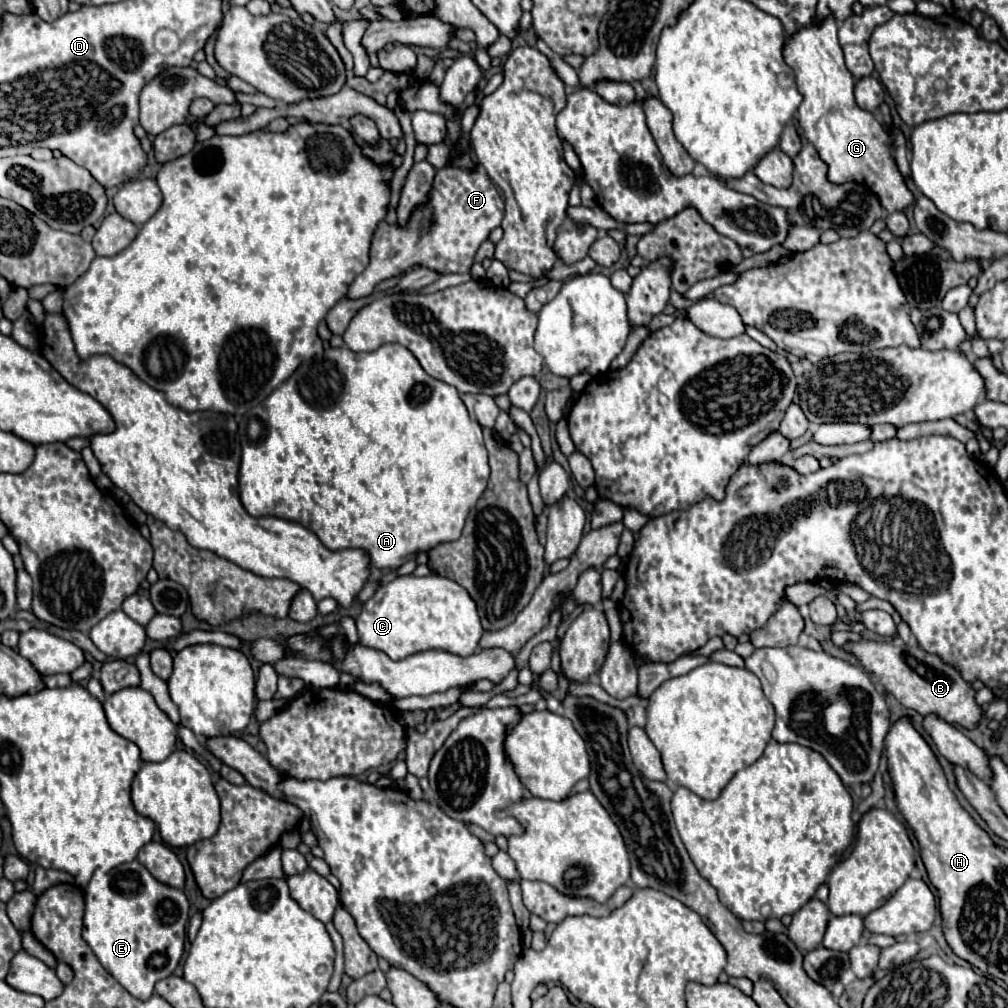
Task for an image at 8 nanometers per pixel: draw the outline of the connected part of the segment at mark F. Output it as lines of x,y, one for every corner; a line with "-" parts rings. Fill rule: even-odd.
451,166
437,170
429,206
417,208
405,228
379,222
371,242
371,262
359,276
355,276
345,298
359,300
371,296
379,282
393,278
417,264
441,274
469,272
479,244
485,242
489,232
501,224
503,212
505,204
499,196
499,190
481,166
475,172

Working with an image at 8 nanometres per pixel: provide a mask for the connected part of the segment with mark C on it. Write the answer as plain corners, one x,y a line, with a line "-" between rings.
413,574
397,576
389,584
379,586
357,616
357,632
361,644
385,652
391,660
403,660
423,650
445,650
467,658
475,654
483,636
477,606
469,592
437,574
423,578

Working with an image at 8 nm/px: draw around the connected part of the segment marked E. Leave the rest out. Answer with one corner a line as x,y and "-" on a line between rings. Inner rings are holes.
139,860
125,862
111,872
95,872
85,886
85,916
83,916
83,940
91,946
103,968
135,998
147,1000
153,994
157,980
173,974
185,948
185,926
189,922
189,902
185,894
155,880
-
161,954
165,964
161,968
151,966
151,958

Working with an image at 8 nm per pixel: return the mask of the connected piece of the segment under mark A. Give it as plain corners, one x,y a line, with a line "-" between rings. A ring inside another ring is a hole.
383,344
373,352
351,352
349,348
329,348
325,356
311,358
303,362
287,382
283,382
271,396
243,414
239,422
241,434
241,470
239,470
239,494
245,510
259,518
259,516
279,516
283,520
297,522
307,530
315,532
319,540
331,550
343,548
359,548
369,556
369,564
373,568
397,568
405,560
411,560
419,552
427,552
437,544
457,540
465,526
465,518
469,510
477,504
479,496
483,494
489,482
489,464
487,464
487,448
482,427
473,420
459,392
437,380
431,378
417,362
417,358
403,348
401,344

